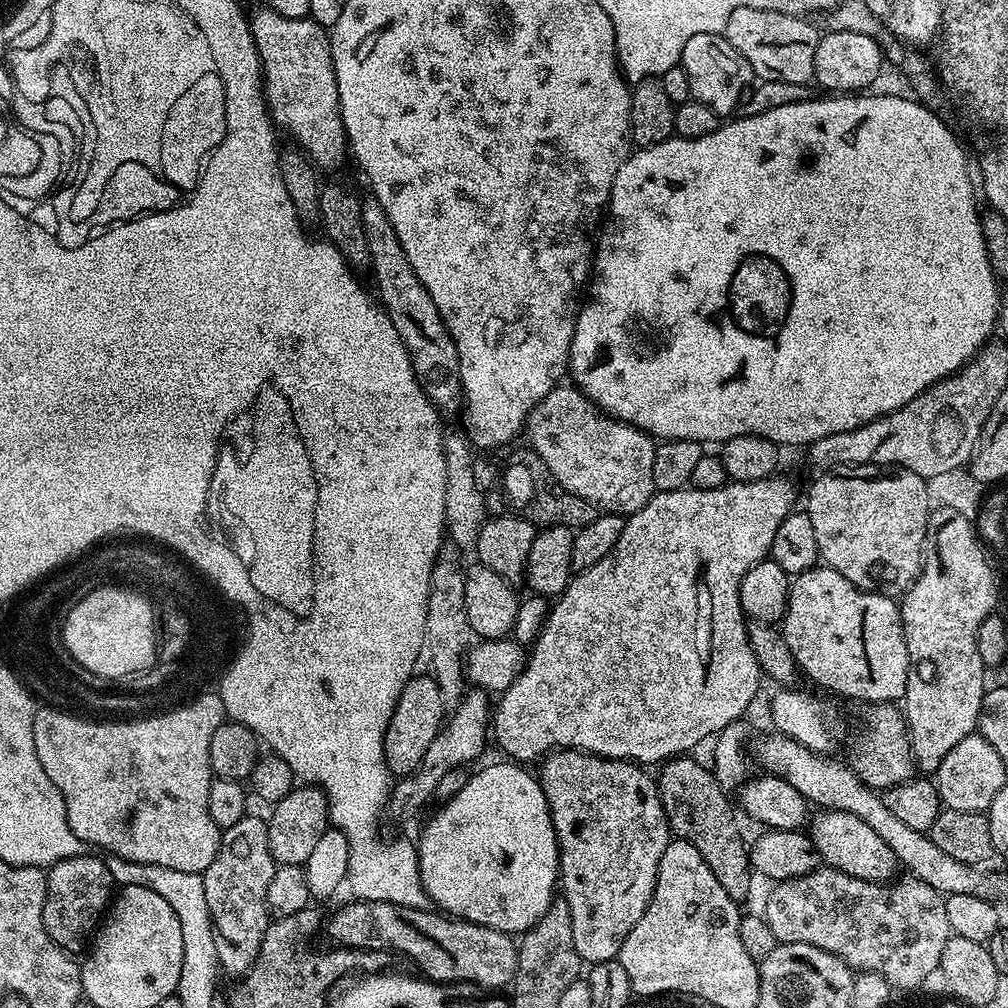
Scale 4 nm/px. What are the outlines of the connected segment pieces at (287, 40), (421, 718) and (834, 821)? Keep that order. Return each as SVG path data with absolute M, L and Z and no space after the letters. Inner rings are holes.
M257 8L256 13L251 13L250 23L260 56L264 99L268 102L268 115L273 125L283 135L285 132L317 169L338 167L344 156L346 160L349 147L340 113L329 33L310 18L286 18L269 8Z
M413 675L402 690L402 694L396 699L394 714L386 726L384 761L393 777L411 776L420 767L426 750L430 750L430 742L434 742L445 720L446 713L439 686L430 675Z
M817 811L810 820L810 835L821 861L827 867L841 871L842 874L853 875L854 878L872 883L888 882L897 875L895 872L896 868L898 869L898 861L894 850L890 850L890 846L882 842L882 837L871 826L866 826L866 822L862 822L862 818L854 818L854 814Z

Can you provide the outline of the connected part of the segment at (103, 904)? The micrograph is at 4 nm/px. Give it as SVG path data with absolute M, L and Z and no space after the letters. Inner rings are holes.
M88 855L71 856L47 869L48 885L42 922L46 926L46 934L50 934L55 944L69 946L80 944L84 939L87 941L97 931L113 899L114 881L107 863Z

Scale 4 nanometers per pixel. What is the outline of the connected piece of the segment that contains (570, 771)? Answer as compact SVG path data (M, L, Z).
M579 750L547 753L540 766L538 779L546 794L556 841L560 843L558 884L562 898L570 906L574 950L578 950L581 961L588 966L615 960L619 957L622 942L626 942L626 934L634 930L650 902L656 885L658 862L662 862L662 854L670 839L657 781L653 777L651 780L641 765L630 760L607 760L605 756L592 756Z

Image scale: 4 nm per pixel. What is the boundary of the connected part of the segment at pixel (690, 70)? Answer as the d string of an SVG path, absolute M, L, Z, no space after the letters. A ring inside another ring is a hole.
M719 32L694 34L682 50L679 67L684 68L686 78L690 78L692 99L702 102L702 106L710 106L710 110L721 118L731 117L739 109L754 80L750 62L746 62L746 58L742 58Z

